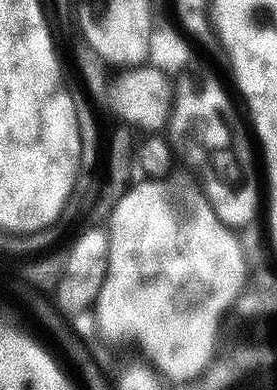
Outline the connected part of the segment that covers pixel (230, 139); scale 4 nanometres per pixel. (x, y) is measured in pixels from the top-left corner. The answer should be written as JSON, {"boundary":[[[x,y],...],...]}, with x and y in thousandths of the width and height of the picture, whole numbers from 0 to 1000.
{"boundary":[[[646,192],[625,208],[628,272],[606,321],[610,367],[639,397],[646,390],[700,428],[711,469],[780,559],[838,587],[870,590],[913,569],[931,544],[931,472],[917,462],[870,462],[874,431],[845,392],[845,349],[801,300],[830,287],[830,246],[780,197],[679,192]]]}

